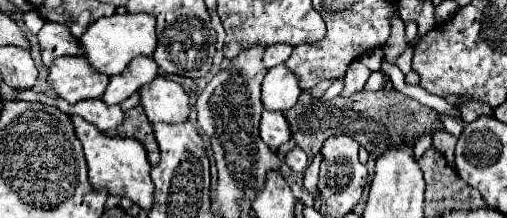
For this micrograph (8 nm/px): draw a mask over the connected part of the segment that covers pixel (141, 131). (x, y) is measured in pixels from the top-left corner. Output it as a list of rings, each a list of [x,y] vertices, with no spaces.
[[[141,105],[133,107],[131,111],[125,113],[125,119],[119,127],[115,127],[113,131],[107,131],[107,135],[117,135],[117,137],[133,137],[137,141],[143,143],[143,147],[147,149],[149,155],[149,163],[157,165],[159,161],[159,149],[157,149],[157,141],[153,137],[151,131],[151,121],[145,117],[145,111],[141,109]]]

